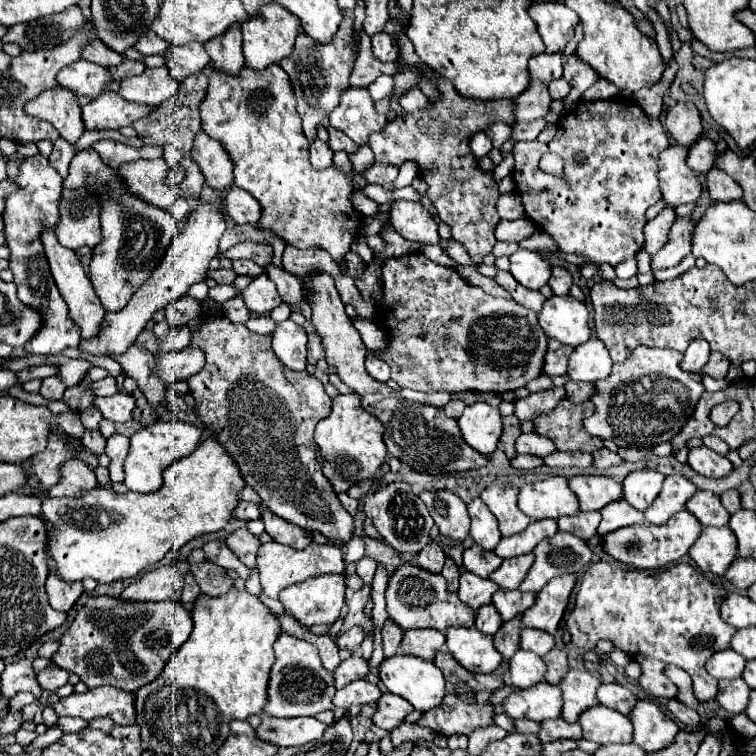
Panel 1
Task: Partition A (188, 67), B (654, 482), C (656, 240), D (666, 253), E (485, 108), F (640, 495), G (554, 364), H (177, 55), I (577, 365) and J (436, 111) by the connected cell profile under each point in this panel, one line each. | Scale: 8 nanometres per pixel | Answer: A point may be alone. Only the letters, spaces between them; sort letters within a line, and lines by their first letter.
A H
B F
C
D
E J
G
I

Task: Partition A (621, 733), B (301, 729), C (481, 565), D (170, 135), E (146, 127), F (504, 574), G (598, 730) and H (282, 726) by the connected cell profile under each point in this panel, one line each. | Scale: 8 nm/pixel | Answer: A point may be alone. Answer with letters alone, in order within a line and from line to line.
A G
B H
C
D E
F

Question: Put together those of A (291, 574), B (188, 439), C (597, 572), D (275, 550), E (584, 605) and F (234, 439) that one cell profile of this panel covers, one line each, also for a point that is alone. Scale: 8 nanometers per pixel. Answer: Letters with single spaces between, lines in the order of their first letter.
A D
B
C E
F

